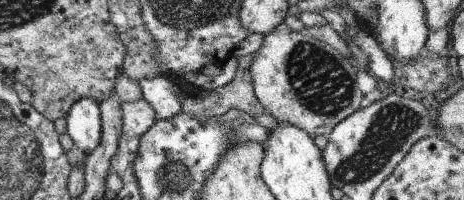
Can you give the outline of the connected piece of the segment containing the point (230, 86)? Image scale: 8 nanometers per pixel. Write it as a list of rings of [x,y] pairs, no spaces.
[[[239,66],[235,72],[235,78],[215,91],[207,92],[207,96],[187,96],[177,88],[181,96],[181,110],[185,114],[191,114],[199,120],[219,118],[231,110],[237,108],[251,117],[262,115],[263,106],[259,102],[251,82],[249,68]]]

